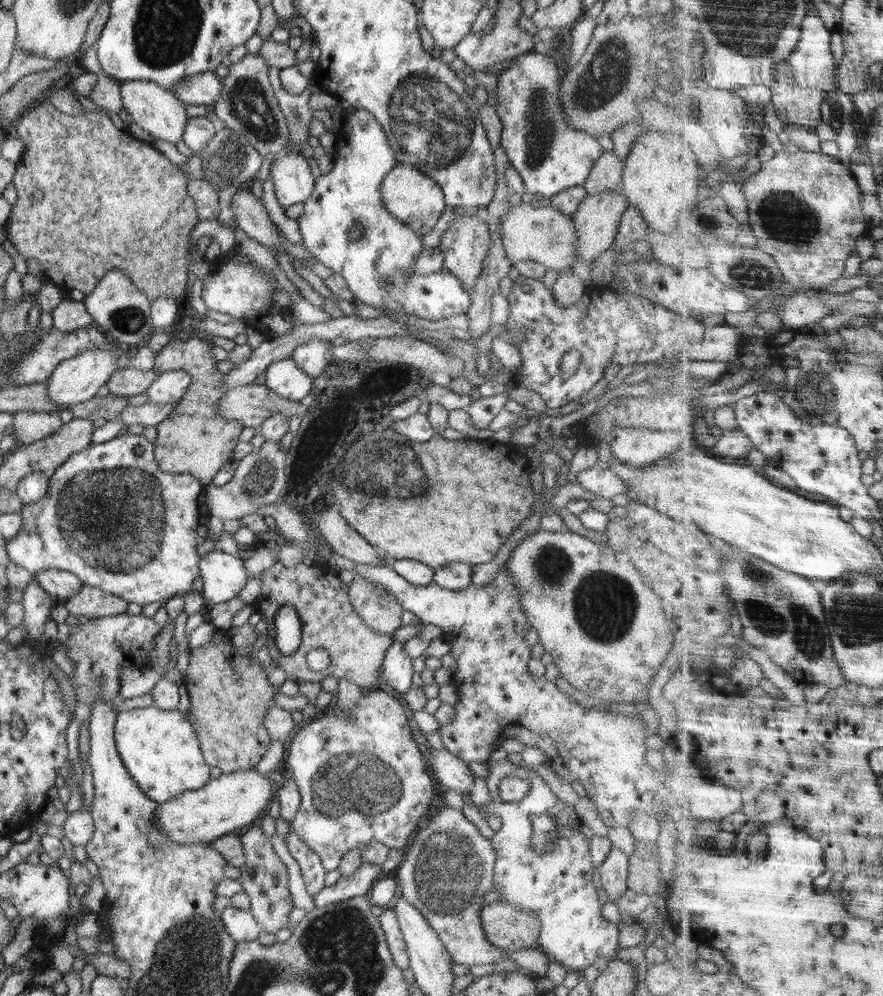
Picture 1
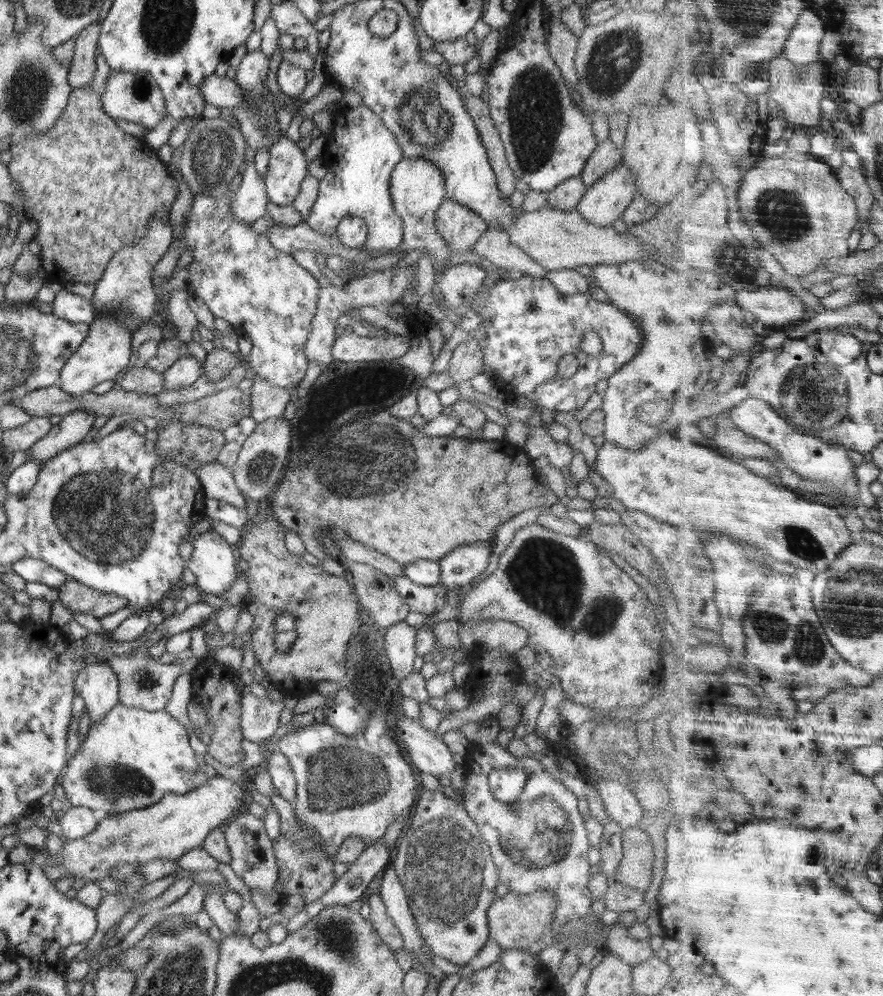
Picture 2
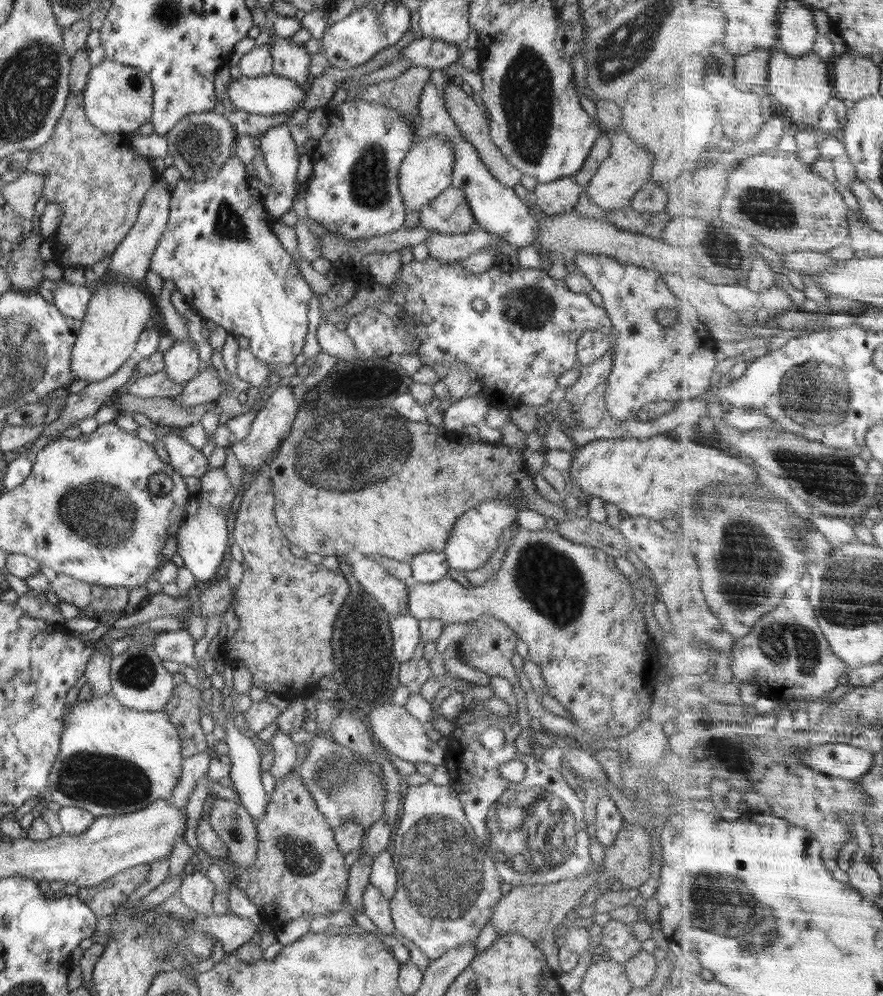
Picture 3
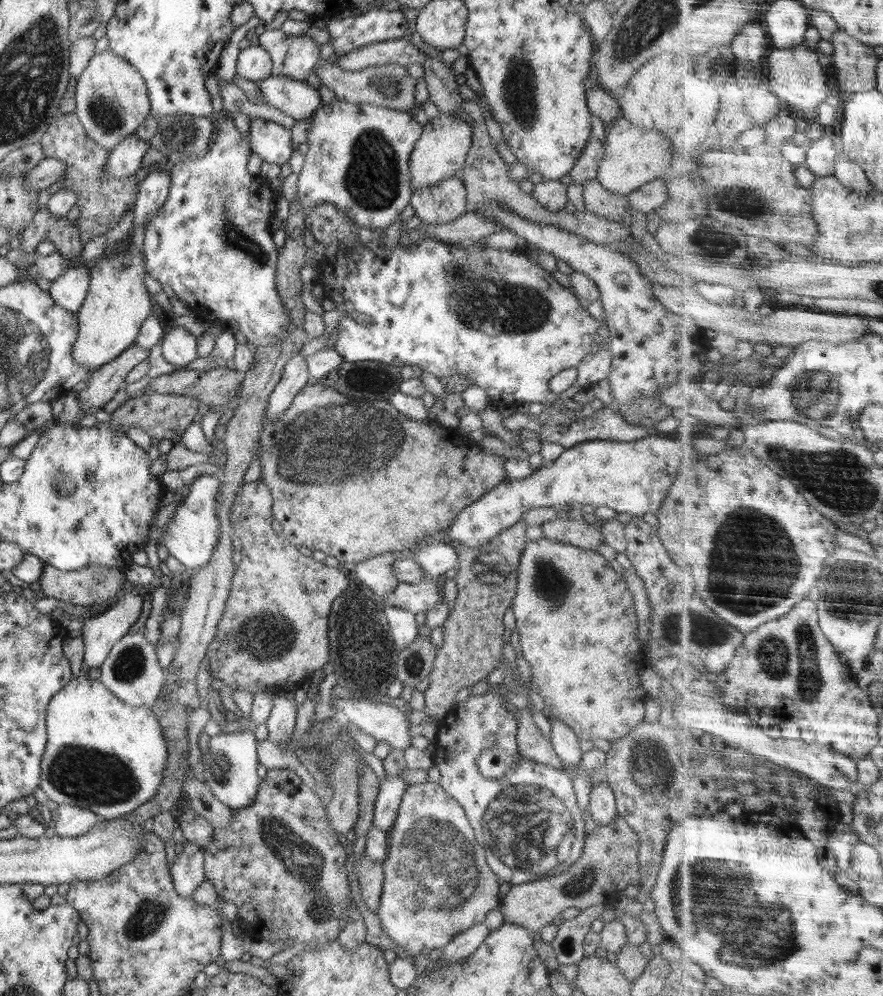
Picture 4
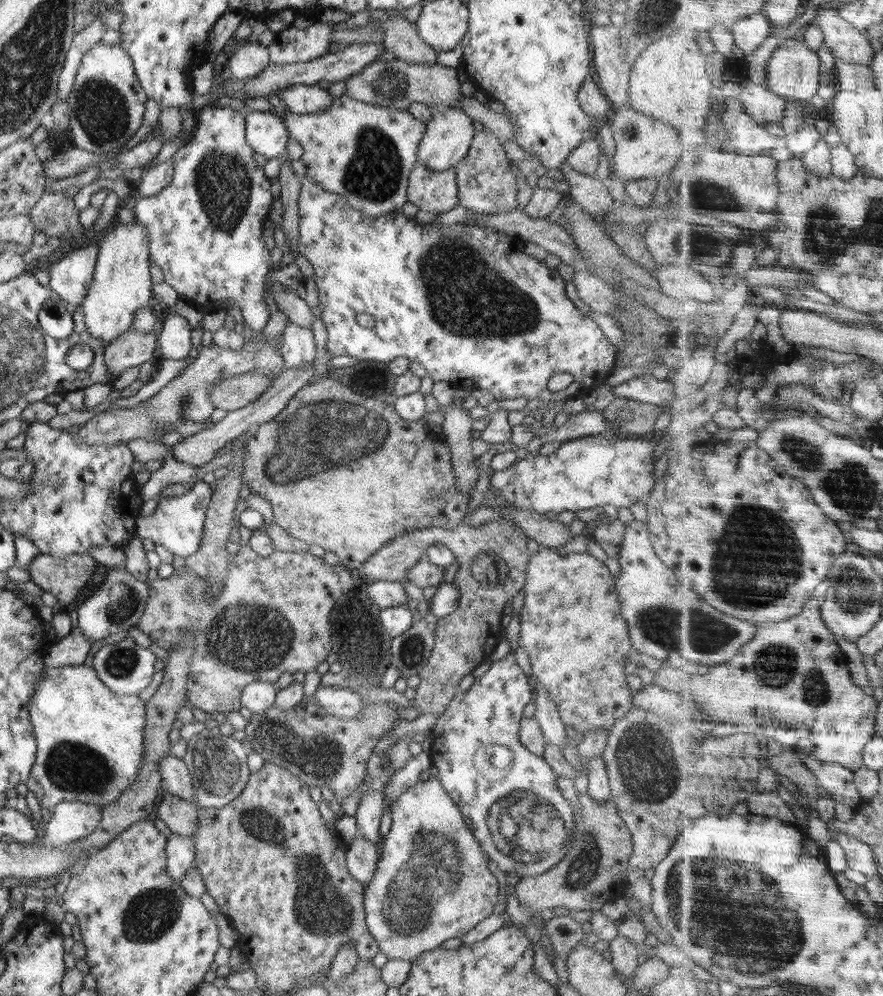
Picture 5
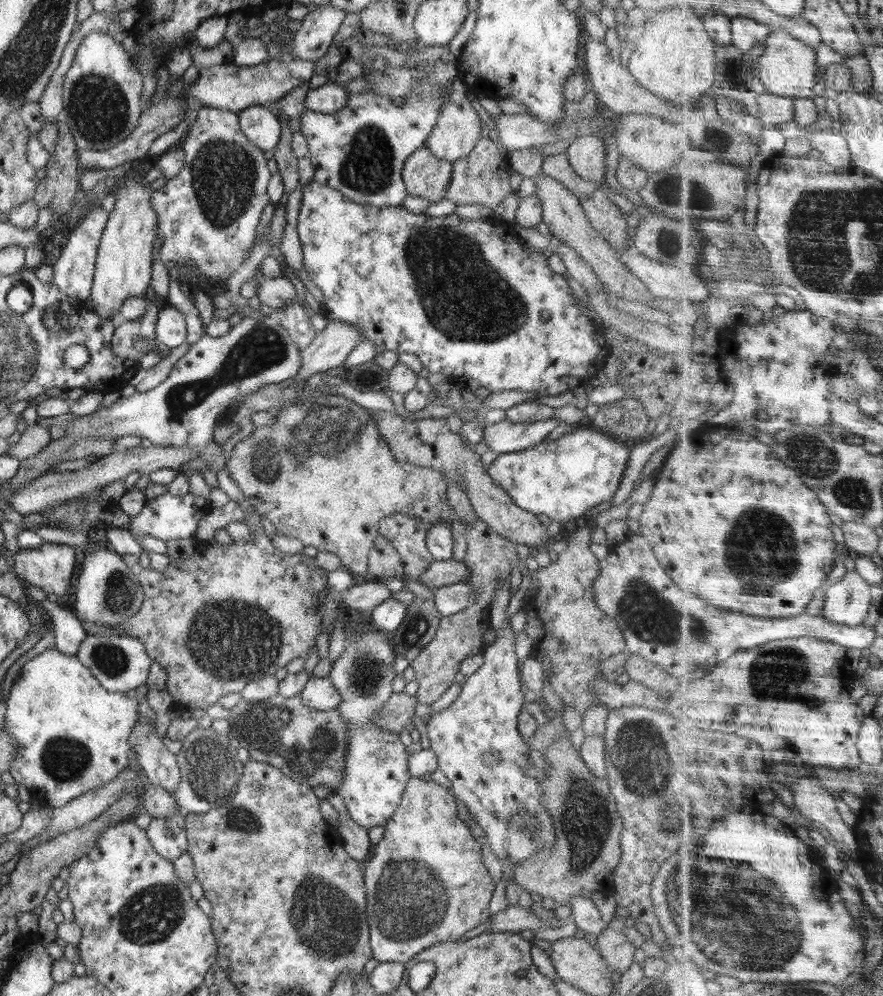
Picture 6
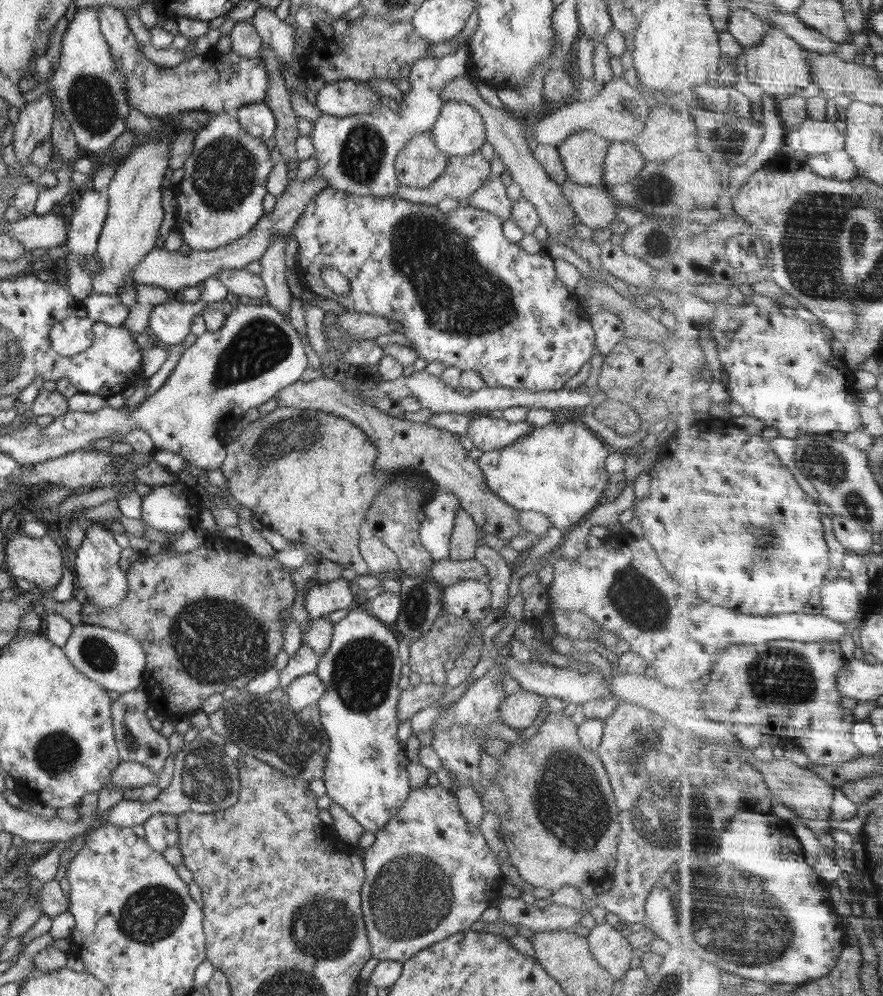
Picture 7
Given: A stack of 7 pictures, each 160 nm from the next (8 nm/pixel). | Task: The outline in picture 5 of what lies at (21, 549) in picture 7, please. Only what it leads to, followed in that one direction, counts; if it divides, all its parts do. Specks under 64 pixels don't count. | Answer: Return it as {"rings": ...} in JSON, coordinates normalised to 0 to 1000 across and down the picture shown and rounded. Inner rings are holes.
{"rings":[[[44,554],[31,571],[34,582],[63,598],[69,611],[76,611],[106,576],[110,565],[100,555],[82,555],[68,562]]]}

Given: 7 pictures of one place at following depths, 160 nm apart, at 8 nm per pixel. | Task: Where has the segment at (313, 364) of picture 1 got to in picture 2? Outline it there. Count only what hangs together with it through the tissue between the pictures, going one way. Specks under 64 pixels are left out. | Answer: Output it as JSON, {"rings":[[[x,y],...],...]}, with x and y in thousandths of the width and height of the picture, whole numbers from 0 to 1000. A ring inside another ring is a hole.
{"rings":[[[472,265],[460,266],[453,270],[444,269],[426,272],[418,276],[411,274],[407,279],[394,282],[392,289],[385,291],[381,287],[362,286],[360,293],[359,313],[353,318],[352,330],[345,343],[345,353],[348,363],[359,363],[362,368],[370,369],[377,362],[376,346],[381,335],[378,334],[382,322],[390,322],[392,313],[396,310],[405,310],[410,307],[421,307],[437,309],[451,303],[453,299],[465,289],[467,284],[472,279]]]}

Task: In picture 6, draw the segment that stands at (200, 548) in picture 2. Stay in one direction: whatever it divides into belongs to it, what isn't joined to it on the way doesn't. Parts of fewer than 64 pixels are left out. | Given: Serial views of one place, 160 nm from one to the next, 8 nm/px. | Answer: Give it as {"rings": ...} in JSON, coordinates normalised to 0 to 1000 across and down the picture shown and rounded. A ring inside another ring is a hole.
{"rings":[[[189,494],[171,500],[159,515],[148,519],[145,532],[157,538],[169,536],[187,544],[197,541],[222,540],[224,523],[229,522],[233,514],[237,515],[239,512],[238,504],[230,499],[217,497],[217,495],[205,499],[195,498]]]}

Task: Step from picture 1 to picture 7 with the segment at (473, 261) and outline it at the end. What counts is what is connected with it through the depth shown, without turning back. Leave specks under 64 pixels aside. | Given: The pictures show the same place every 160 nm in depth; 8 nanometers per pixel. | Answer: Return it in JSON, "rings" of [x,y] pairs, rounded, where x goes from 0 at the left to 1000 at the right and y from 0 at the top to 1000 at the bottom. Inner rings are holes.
{"rings":[[[488,133],[473,134],[448,156],[447,172],[453,186],[485,189],[505,169],[506,158],[496,151]]]}

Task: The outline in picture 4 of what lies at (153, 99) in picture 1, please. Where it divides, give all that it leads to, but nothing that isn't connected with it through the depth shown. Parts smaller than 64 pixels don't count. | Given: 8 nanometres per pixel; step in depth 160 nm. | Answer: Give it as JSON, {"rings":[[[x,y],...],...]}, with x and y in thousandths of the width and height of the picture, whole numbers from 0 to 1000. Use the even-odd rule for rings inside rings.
{"rings":[[[125,50],[109,53],[87,78],[85,115],[109,145],[127,151],[137,141],[152,136],[171,114],[166,86],[157,70]]]}

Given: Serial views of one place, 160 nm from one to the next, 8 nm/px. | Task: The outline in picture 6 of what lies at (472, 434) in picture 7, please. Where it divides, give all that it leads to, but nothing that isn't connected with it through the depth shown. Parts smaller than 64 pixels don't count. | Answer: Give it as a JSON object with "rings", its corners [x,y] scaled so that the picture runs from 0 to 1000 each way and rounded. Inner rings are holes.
{"rings":[[[630,419],[604,425],[579,425],[571,421],[561,426],[546,427],[546,442],[554,452],[564,455],[584,454],[600,450],[619,440],[624,431],[635,424]]]}

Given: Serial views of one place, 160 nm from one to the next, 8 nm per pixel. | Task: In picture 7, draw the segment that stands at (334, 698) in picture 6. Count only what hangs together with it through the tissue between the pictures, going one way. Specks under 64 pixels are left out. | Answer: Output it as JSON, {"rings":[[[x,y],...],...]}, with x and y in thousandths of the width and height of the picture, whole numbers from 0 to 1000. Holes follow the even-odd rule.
{"rings":[[[356,675],[333,680],[323,691],[327,709],[333,715],[341,715],[347,709],[359,708],[369,693],[362,680]]]}

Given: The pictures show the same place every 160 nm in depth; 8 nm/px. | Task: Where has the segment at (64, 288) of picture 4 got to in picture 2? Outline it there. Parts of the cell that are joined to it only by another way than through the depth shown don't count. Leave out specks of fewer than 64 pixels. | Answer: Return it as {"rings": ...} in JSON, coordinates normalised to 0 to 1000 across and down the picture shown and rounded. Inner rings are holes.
{"rings":[[[75,290],[63,295],[59,309],[63,317],[83,324],[102,325],[111,313],[102,301],[82,295]]]}

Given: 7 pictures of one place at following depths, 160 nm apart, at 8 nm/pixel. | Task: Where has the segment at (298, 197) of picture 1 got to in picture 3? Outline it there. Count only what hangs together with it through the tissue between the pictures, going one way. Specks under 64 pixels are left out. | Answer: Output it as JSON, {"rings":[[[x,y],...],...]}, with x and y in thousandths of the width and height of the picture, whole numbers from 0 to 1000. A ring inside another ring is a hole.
{"rings":[[[325,124],[305,128],[300,134],[294,136],[293,140],[293,150],[297,152],[308,178],[308,187],[305,189],[305,195],[300,197],[298,206],[307,220],[316,221],[319,216],[331,211],[334,204],[334,181],[336,181],[339,166],[339,156],[337,152],[335,152],[336,145],[331,141]]]}

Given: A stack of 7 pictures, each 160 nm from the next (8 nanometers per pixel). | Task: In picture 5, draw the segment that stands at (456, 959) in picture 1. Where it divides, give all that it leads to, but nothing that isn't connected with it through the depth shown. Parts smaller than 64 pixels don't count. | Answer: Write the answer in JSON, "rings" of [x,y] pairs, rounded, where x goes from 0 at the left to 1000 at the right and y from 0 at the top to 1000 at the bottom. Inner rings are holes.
{"rings":[[[487,780],[482,785],[476,784],[467,791],[456,795],[443,807],[444,827],[441,835],[435,839],[435,847],[431,848],[430,862],[428,862],[421,884],[413,890],[413,927],[417,936],[426,943],[429,955],[437,958],[439,963],[453,963],[459,965],[468,965],[479,956],[489,954],[499,950],[501,946],[505,946],[508,942],[522,942],[533,932],[537,932],[545,924],[557,919],[559,909],[566,905],[564,900],[564,884],[559,878],[553,872],[552,860],[545,853],[544,847],[538,843],[535,832],[527,825],[523,816],[519,813],[518,807],[507,799],[507,796],[501,791],[498,783]]]}

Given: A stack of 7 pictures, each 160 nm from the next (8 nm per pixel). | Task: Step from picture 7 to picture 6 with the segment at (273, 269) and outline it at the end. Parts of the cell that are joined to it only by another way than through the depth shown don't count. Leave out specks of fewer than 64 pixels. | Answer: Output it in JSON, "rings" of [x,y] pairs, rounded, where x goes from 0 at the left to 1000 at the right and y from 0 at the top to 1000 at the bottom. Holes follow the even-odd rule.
{"rings":[[[333,303],[314,313],[316,324],[327,333],[339,350],[344,351],[354,342],[358,332],[343,308],[337,303]]]}

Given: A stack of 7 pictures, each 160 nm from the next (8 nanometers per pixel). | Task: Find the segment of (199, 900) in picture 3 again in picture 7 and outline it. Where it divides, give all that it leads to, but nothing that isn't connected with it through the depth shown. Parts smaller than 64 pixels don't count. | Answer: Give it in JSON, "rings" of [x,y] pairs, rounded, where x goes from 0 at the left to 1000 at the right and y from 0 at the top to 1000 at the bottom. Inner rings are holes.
{"rings":[[[173,817],[162,825],[163,843],[176,855],[186,857],[188,851],[200,849],[202,838],[200,819],[195,817]]]}

